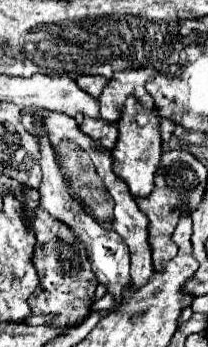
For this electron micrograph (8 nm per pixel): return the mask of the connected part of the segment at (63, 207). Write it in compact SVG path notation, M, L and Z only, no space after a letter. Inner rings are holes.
M35 127L33 135L35 135L37 143L39 143L39 153L41 153L43 181L41 181L41 185L37 189L39 195L41 195L41 207L45 211L49 211L49 215L53 215L55 219L65 221L75 231L75 235L87 247L89 261L93 265L93 273L97 275L99 283L103 283L107 287L107 291L115 295L115 305L121 303L121 293L131 281L131 277L129 277L129 251L125 249L125 243L121 241L121 237L115 231L107 231L95 219L91 219L85 213L85 209L81 207L81 203L69 195L65 179L63 179L63 175L61 175L61 171L57 167L57 161L55 161L55 151L49 147L49 139L45 139L45 131L41 131L41 127Z

